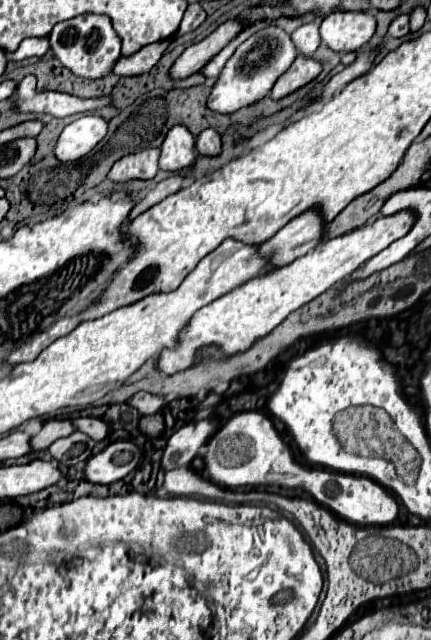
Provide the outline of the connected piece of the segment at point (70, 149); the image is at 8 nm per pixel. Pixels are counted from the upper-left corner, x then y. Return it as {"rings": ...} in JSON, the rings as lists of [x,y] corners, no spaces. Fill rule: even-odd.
{"rings":[[[82,116],[68,124],[56,144],[56,158],[60,162],[76,162],[90,154],[96,144],[106,136],[108,122],[100,116]]]}

